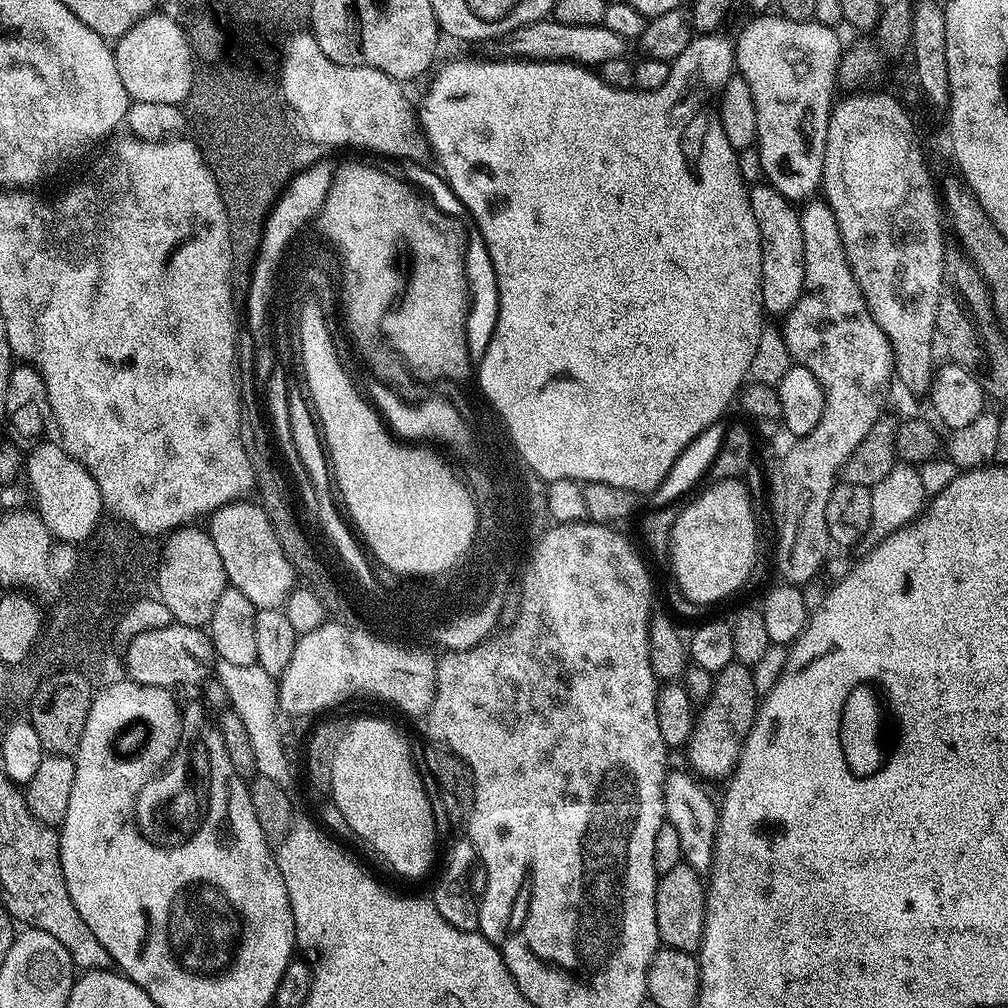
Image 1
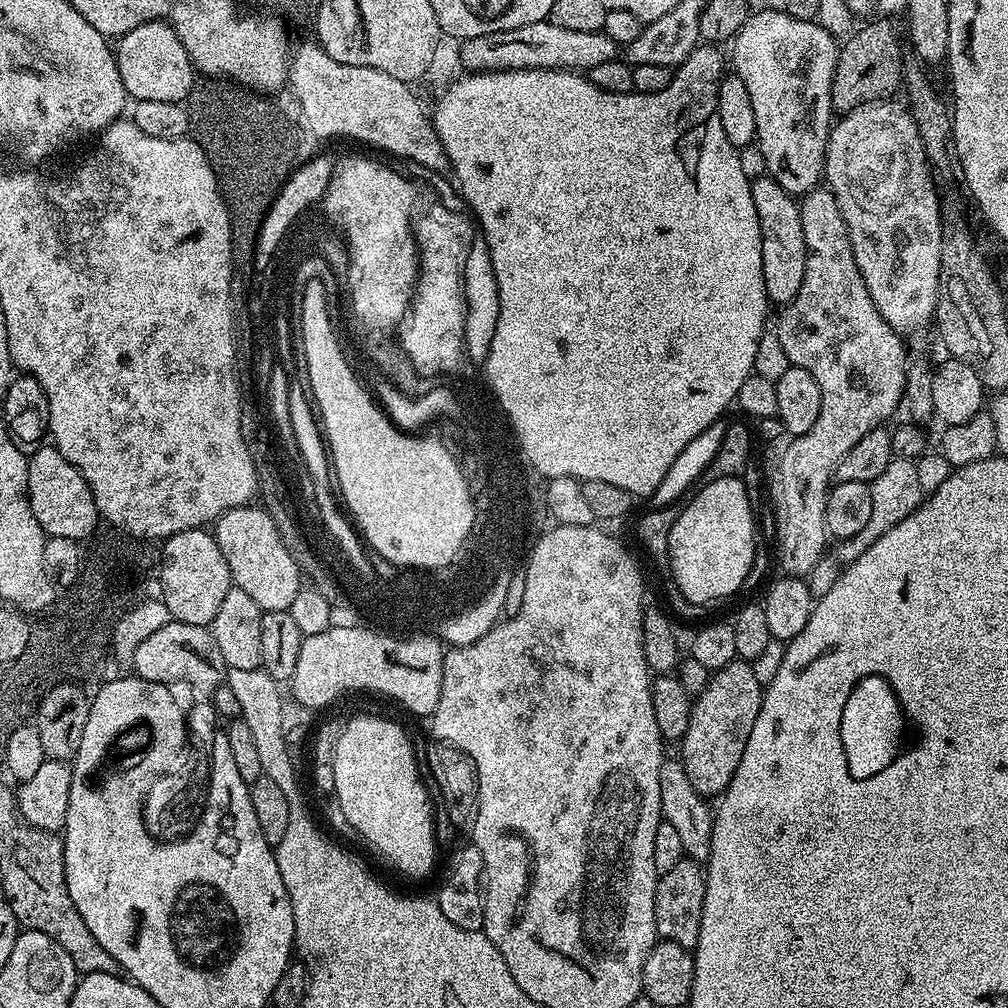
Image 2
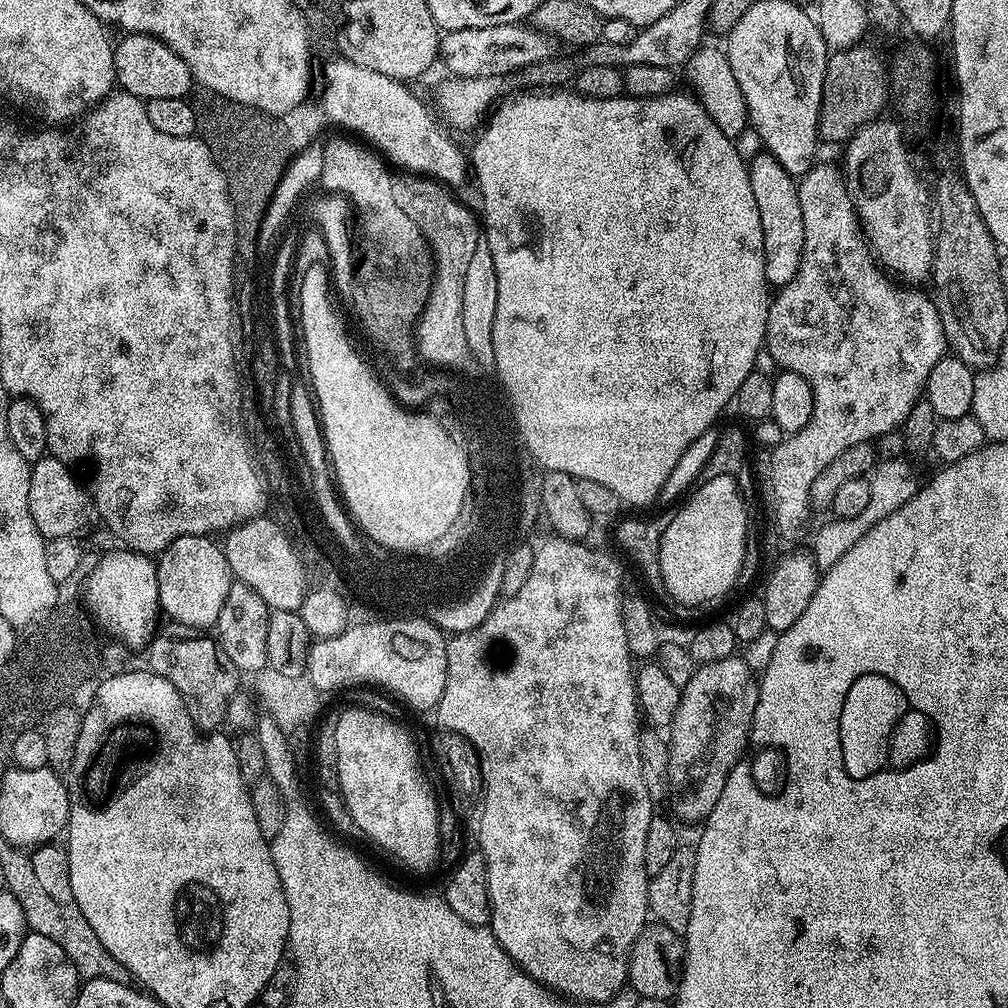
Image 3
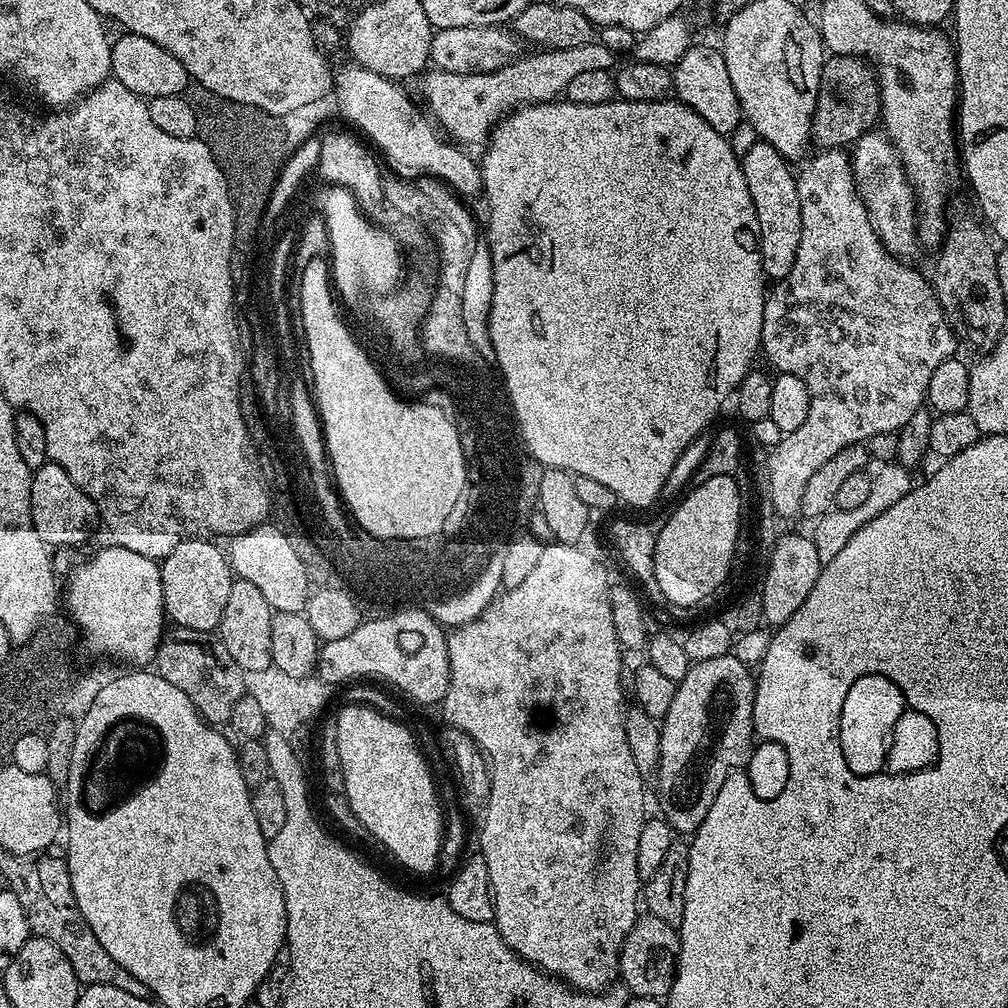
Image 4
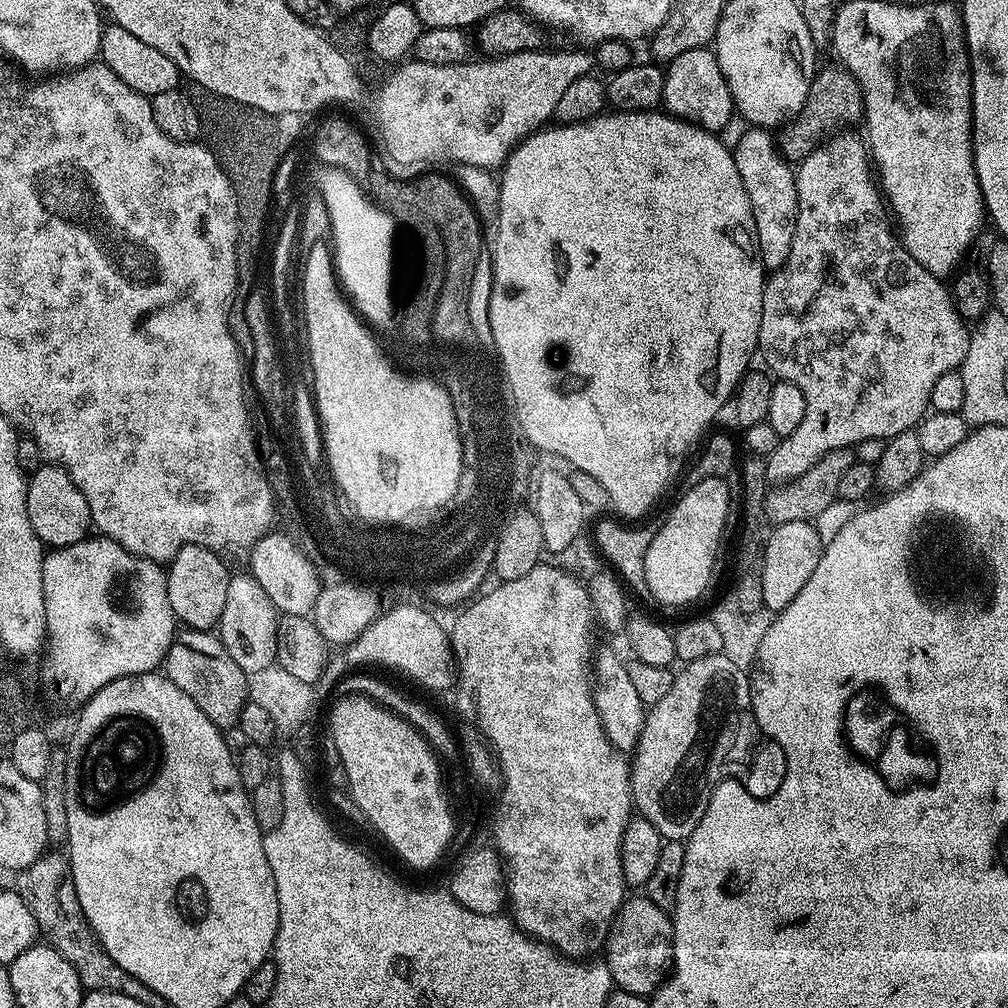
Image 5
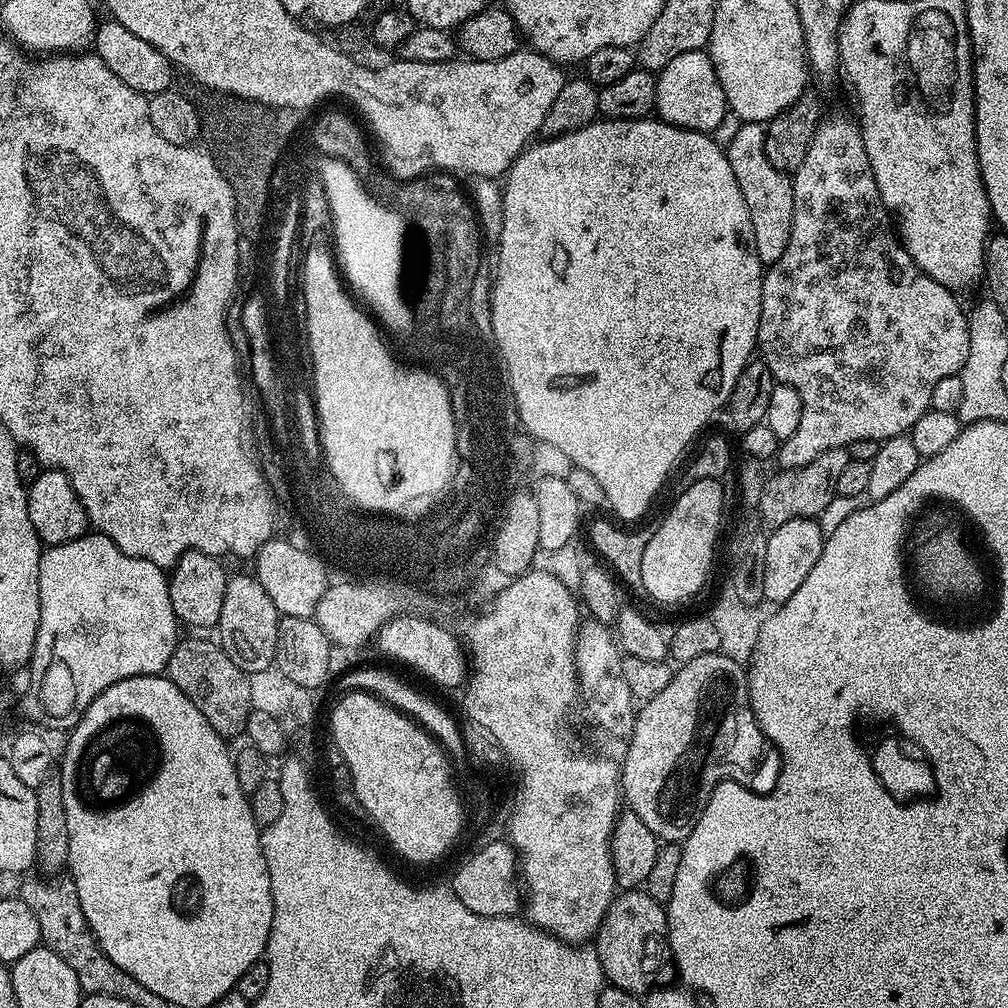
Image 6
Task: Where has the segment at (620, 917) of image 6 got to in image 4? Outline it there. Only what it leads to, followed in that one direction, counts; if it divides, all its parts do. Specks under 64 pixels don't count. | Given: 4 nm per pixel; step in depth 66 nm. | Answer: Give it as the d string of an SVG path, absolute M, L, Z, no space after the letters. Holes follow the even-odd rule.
M644 914L637 919L620 951L620 975L623 987L632 996L667 997L676 981L676 963L680 960L680 933L662 918Z

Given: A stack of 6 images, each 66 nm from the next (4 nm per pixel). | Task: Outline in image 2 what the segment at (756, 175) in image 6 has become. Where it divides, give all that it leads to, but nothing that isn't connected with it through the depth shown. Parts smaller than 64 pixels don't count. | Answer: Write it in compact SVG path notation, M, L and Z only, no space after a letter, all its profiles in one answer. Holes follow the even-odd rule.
M767 174L752 181L752 193L762 234L762 278L766 282L766 294L773 305L783 306L798 294L806 274L806 234L802 234L800 205L797 197L782 190Z

